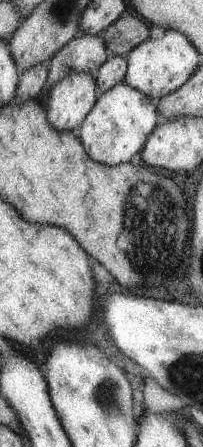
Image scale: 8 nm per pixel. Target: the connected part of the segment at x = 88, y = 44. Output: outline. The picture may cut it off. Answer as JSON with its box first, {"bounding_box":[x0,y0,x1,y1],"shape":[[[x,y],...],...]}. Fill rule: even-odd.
{"bounding_box":[41,34,109,97],"shape":[[[78,34],[72,37],[51,58],[41,97],[50,87],[60,82],[60,78],[68,71],[79,71],[95,77],[97,70],[106,62],[109,55],[100,36]]]}

